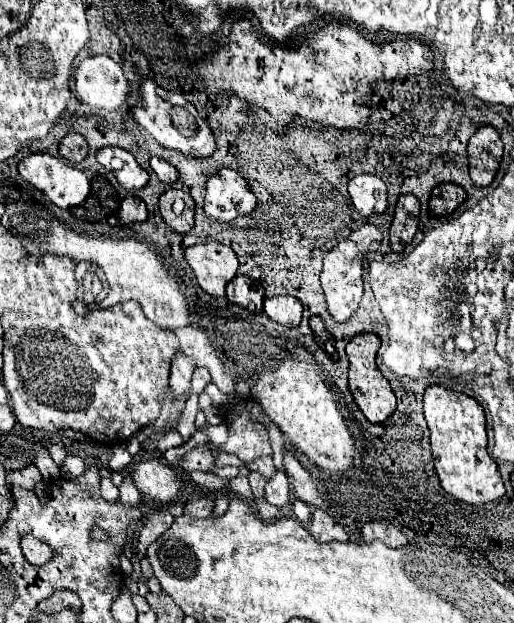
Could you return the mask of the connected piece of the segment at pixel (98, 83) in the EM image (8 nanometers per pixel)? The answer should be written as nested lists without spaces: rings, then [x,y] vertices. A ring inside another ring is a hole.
[[[93,55],[83,59],[75,71],[77,93],[87,105],[119,111],[127,105],[131,87],[121,67],[107,55]]]

